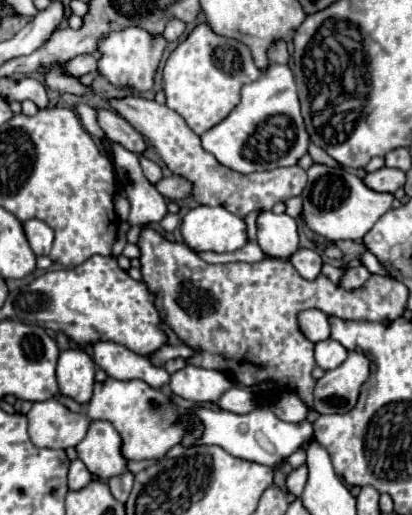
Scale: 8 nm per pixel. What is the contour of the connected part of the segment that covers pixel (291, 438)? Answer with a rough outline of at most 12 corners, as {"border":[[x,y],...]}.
{"border":[[269,407],[247,415],[193,413],[197,443],[235,457],[281,465],[313,437],[309,421],[285,423]]}

